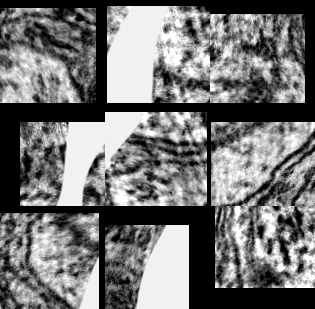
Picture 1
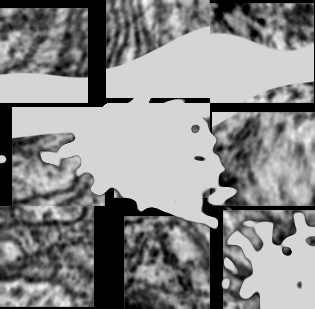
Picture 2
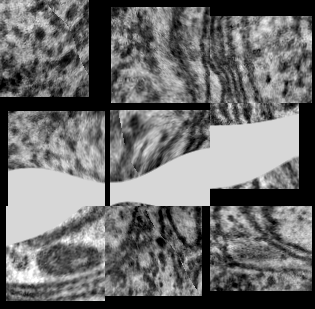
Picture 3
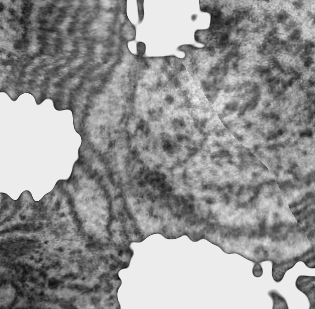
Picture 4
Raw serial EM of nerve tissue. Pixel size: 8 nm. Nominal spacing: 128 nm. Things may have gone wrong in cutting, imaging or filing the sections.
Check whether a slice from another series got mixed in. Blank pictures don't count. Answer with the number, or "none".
none

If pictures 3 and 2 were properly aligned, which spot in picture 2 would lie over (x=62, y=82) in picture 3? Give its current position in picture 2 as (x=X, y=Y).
(x=241, y=126)

